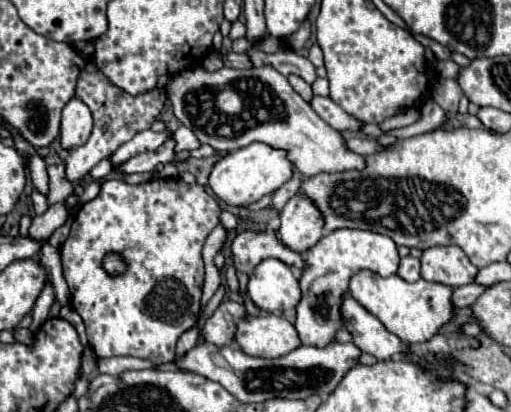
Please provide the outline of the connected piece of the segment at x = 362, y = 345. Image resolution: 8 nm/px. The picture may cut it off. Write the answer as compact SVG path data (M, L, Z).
M351 295L343 299L343 319L347 331L353 335L353 343L363 351L375 355L379 361L387 361L393 355L401 355L409 351L409 345L399 337L389 333L385 325L367 313Z

